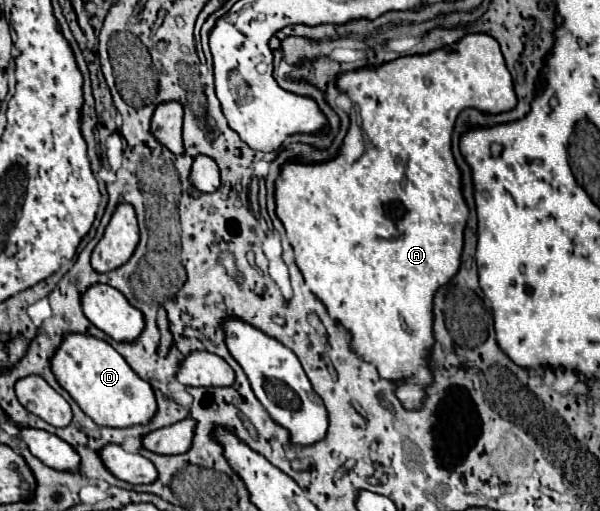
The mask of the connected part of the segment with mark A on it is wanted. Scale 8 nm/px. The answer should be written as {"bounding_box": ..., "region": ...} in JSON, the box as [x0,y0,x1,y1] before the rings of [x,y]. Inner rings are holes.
{"bounding_box":[275,34,517,410],"region":[[[473,34],[465,36],[461,42],[455,44],[453,50],[435,50],[425,56],[403,56],[393,62],[383,64],[381,68],[363,68],[355,72],[345,72],[339,76],[337,86],[353,100],[353,108],[349,112],[351,126],[349,134],[343,140],[341,154],[327,162],[327,164],[315,164],[315,166],[303,166],[303,164],[285,164],[281,170],[281,176],[277,180],[275,200],[277,200],[277,216],[281,218],[289,242],[295,250],[295,262],[305,278],[305,284],[315,294],[315,298],[325,306],[329,316],[333,316],[351,336],[351,350],[361,358],[377,366],[379,376],[383,380],[389,380],[395,388],[395,396],[401,400],[401,404],[407,410],[421,410],[423,400],[427,398],[427,386],[433,382],[433,372],[427,366],[427,352],[435,344],[433,336],[433,298],[437,290],[447,284],[461,266],[461,250],[463,250],[463,228],[467,220],[467,206],[461,196],[461,174],[453,160],[451,152],[451,134],[455,120],[461,110],[465,108],[477,108],[483,114],[501,114],[509,112],[517,104],[517,96],[513,90],[511,74],[507,72],[503,54],[499,50],[497,40],[491,40],[491,36],[485,34]]]}

